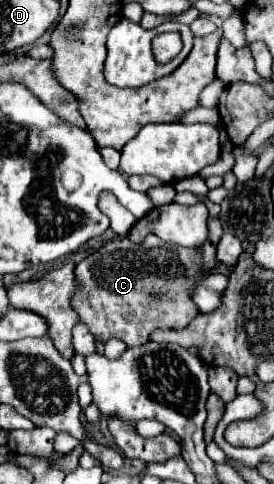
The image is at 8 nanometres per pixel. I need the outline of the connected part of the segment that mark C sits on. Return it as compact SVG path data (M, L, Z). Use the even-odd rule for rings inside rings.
M211 217L207 243L193 249L169 245L155 235L149 235L139 245L129 239L113 239L77 265L79 289L73 297L73 309L101 343L117 337L127 347L137 347L145 345L155 329L183 329L199 313L191 299L193 285L203 271L219 267L215 251L221 235L221 223Z

